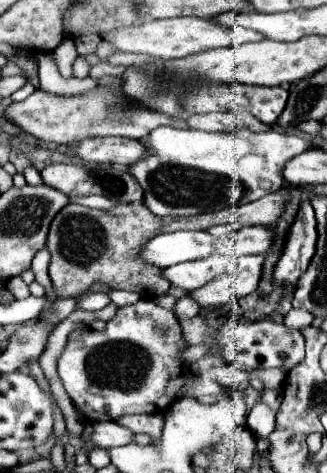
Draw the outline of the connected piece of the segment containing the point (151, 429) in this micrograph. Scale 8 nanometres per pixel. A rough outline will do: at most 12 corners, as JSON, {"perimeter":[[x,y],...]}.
{"perimeter":[[161,414],[126,415],[117,423],[146,433],[158,446],[164,425]]}

